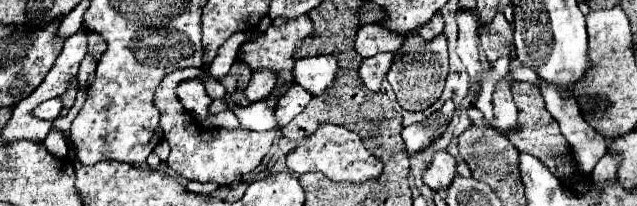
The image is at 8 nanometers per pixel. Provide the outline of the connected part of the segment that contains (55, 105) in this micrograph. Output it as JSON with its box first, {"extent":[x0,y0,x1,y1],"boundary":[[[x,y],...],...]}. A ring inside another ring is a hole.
{"extent":[33,98,63,121],"boundary":[[[51,98],[51,100],[45,100],[41,102],[35,110],[33,110],[33,116],[35,118],[41,118],[41,120],[53,121],[53,118],[59,116],[59,110],[63,108],[61,100],[59,98]]]}

